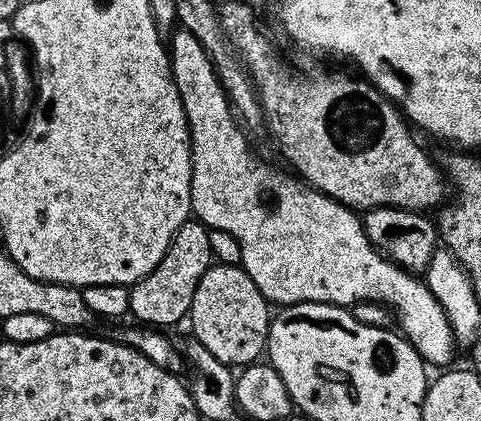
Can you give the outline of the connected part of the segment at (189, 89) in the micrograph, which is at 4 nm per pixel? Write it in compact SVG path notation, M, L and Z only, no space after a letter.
M176 30L169 42L169 58L171 76L183 99L187 127L191 130L191 210L194 218L211 231L224 231L235 238L237 245L241 245L241 266L253 277L253 285L261 289L268 304L336 303L338 307L350 308L357 303L378 303L391 312L403 338L414 345L424 364L439 367L435 369L446 368L455 355L457 340L426 282L375 250L369 237L365 237L362 218L350 207L308 187L286 170L278 171L262 163L255 156L254 149L247 144L246 133L235 124L233 104L219 84L210 58L193 33Z

